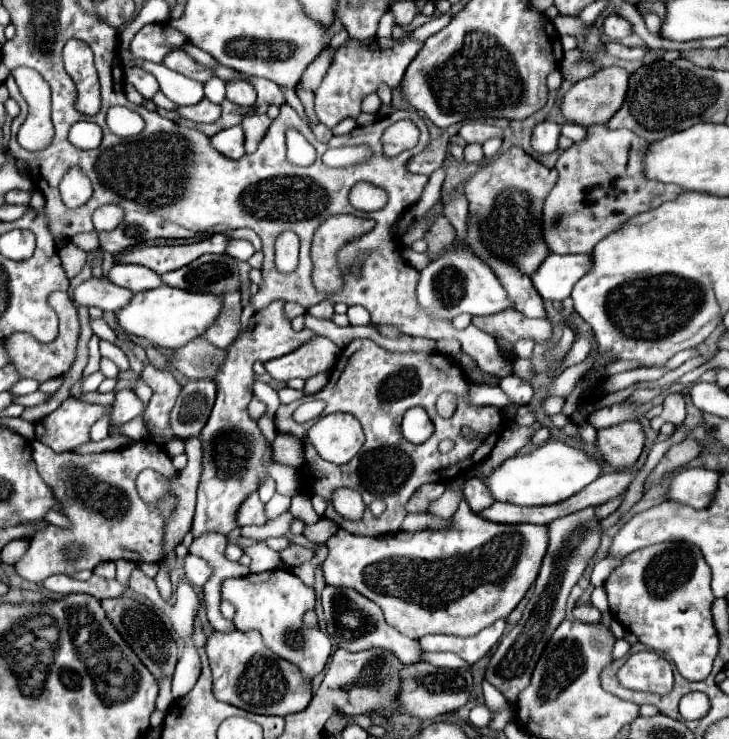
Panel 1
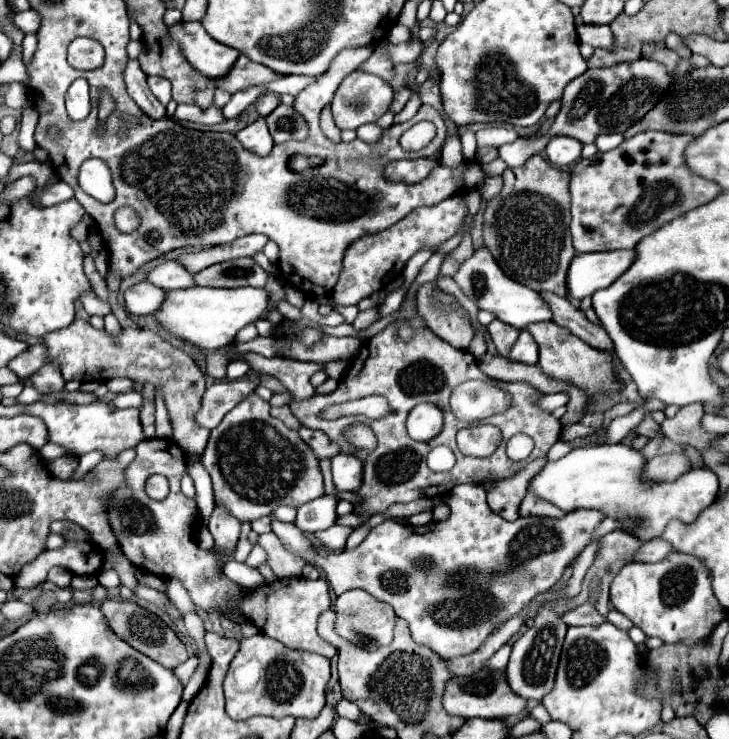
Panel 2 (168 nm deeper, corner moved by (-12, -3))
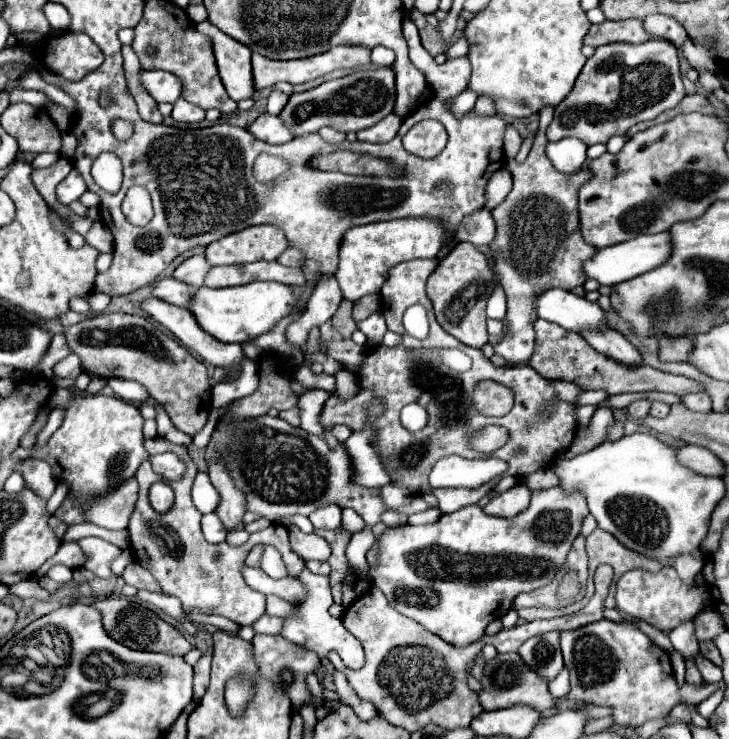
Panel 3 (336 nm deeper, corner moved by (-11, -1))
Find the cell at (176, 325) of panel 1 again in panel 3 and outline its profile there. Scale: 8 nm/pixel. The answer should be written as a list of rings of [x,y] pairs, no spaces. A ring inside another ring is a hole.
[[[251,282],[231,288],[207,288],[201,286],[191,302],[189,312],[195,316],[201,330],[221,342],[247,342],[267,332],[275,322],[285,318],[295,306],[295,298],[289,286],[279,282]]]

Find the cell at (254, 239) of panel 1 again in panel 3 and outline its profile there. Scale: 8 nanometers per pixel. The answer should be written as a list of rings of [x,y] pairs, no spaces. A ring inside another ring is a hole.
[[[287,248],[287,250],[277,258],[277,262],[283,264],[283,266],[303,266],[303,254]]]

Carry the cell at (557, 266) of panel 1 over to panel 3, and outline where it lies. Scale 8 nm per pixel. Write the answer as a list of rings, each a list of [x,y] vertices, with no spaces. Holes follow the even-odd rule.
[[[667,232],[651,234],[651,236],[637,236],[633,240],[597,250],[595,256],[591,256],[583,264],[583,274],[585,274],[587,280],[597,280],[599,284],[609,284],[611,286],[611,284],[619,284],[623,280],[635,278],[643,272],[649,272],[651,268],[657,268],[659,264],[663,264],[663,260],[667,260],[669,254],[671,254],[671,240],[669,240]]]

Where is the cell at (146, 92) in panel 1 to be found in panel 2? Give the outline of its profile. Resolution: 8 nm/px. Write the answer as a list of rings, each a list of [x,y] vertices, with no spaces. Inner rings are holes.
[[[148,76],[148,86],[150,86],[150,90],[154,92],[154,96],[164,106],[172,100],[172,96],[170,96],[170,82],[166,78],[162,78],[162,76]]]

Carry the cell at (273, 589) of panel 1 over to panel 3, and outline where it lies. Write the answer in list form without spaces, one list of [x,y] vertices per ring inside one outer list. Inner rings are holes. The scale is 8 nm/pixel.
[[[307,568],[301,572],[299,580],[303,582],[303,586],[307,588],[305,598],[295,604],[295,614],[293,616],[285,616],[283,618],[283,628],[281,628],[281,636],[293,644],[299,644],[303,648],[309,648],[313,652],[319,654],[319,658],[327,658],[329,652],[337,652],[343,660],[343,664],[351,670],[359,670],[365,662],[363,656],[363,646],[359,644],[359,640],[355,640],[355,636],[351,636],[339,618],[333,618],[329,614],[329,608],[333,604],[333,596],[331,596],[331,586],[329,586],[329,578],[327,576],[315,576],[311,574]]]

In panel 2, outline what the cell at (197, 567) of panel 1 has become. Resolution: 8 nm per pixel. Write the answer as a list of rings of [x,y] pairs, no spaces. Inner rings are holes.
[[[228,560],[222,568],[222,572],[232,580],[232,582],[238,582],[240,586],[246,586],[250,590],[258,588],[258,586],[264,586],[264,576],[256,570],[256,568],[250,568],[248,564],[240,564],[236,560]]]

